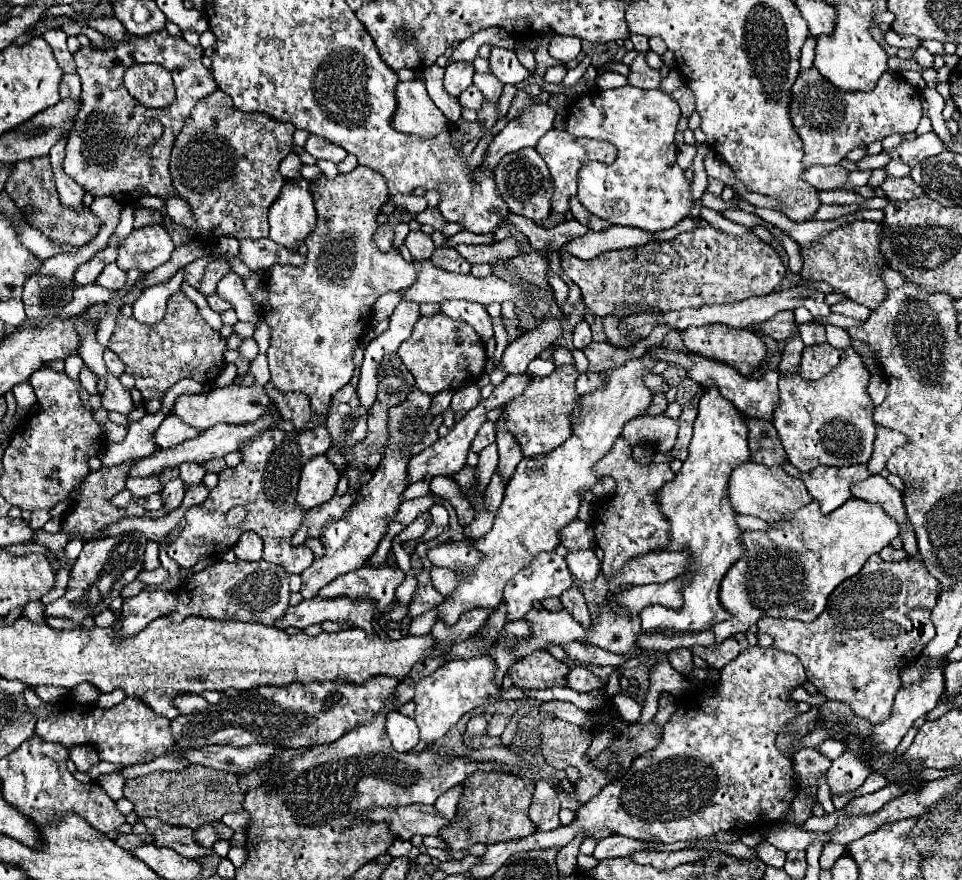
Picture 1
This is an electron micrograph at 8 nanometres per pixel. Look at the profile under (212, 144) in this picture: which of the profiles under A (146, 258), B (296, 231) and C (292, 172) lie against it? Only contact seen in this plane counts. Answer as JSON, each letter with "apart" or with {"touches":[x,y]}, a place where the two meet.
{"A":{"touches":[168,234]},"B":{"touches":[270,206]},"C":{"touches":[279,165]}}

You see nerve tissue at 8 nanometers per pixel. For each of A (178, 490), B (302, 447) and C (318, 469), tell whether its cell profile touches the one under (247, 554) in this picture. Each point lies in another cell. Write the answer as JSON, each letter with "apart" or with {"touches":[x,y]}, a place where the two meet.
{"A":"apart","B":{"touches":[257,534]},"C":"apart"}

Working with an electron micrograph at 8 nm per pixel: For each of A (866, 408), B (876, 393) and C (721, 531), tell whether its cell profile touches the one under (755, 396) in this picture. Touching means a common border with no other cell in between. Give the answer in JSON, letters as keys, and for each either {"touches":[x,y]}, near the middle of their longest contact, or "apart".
{"A":{"touches":[778,396]},"B":"apart","C":{"touches":[725,398]}}

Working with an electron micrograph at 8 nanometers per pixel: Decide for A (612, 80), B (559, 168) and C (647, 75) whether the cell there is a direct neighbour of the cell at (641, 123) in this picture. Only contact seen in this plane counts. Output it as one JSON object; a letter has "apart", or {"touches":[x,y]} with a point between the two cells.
{"A":{"touches":[612,88]},"B":{"touches":[592,161]},"C":{"touches":[643,88]}}

